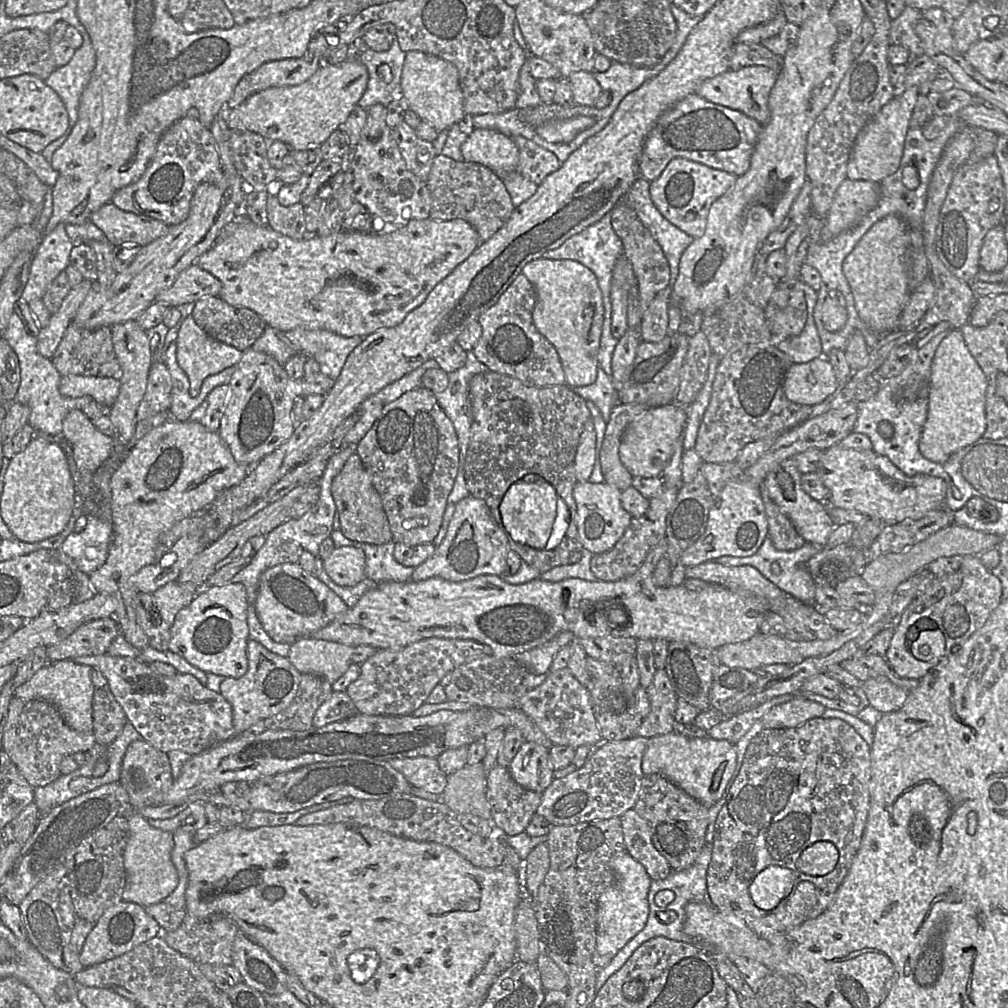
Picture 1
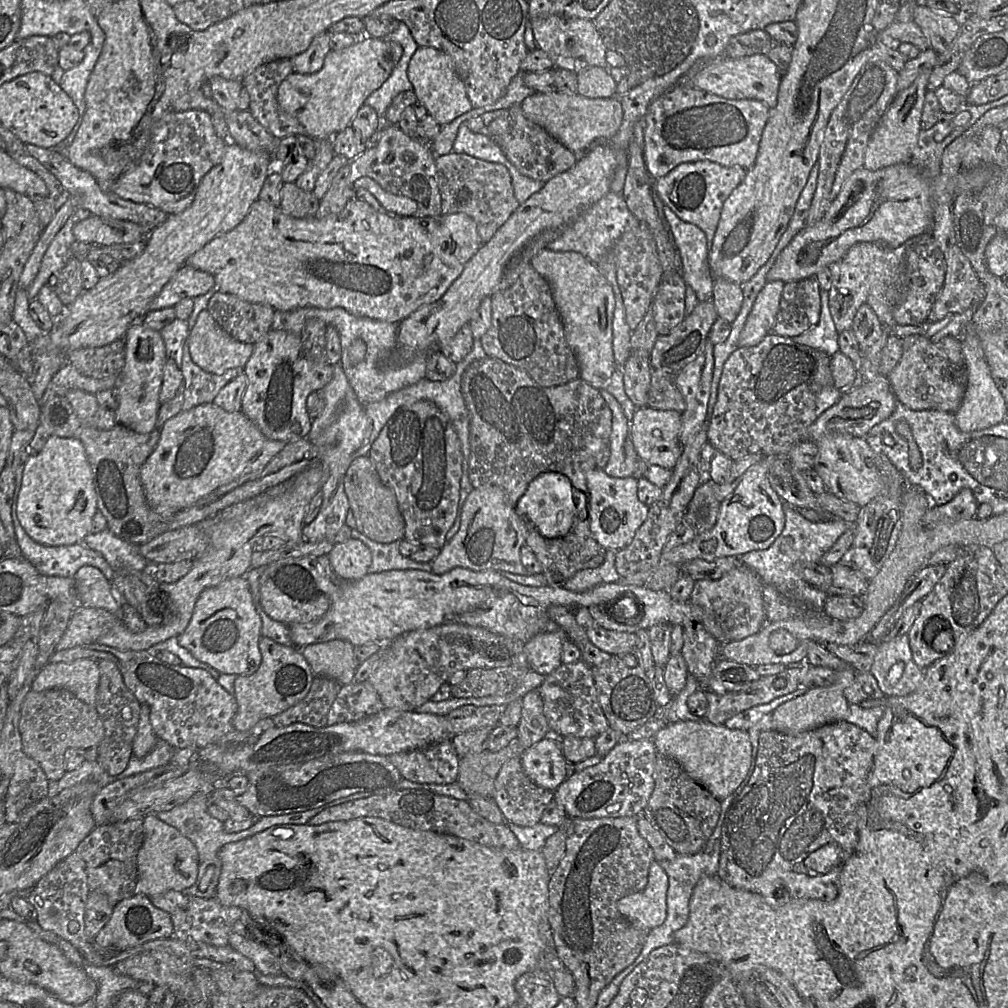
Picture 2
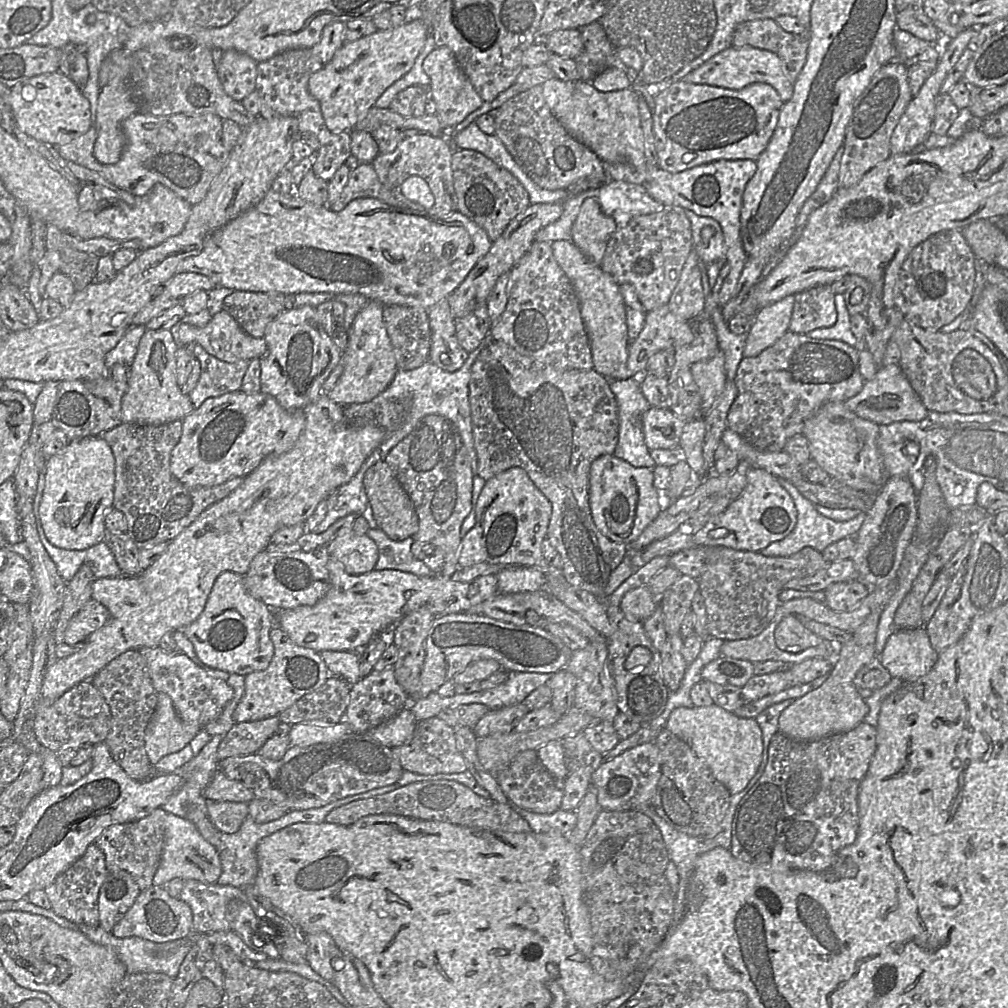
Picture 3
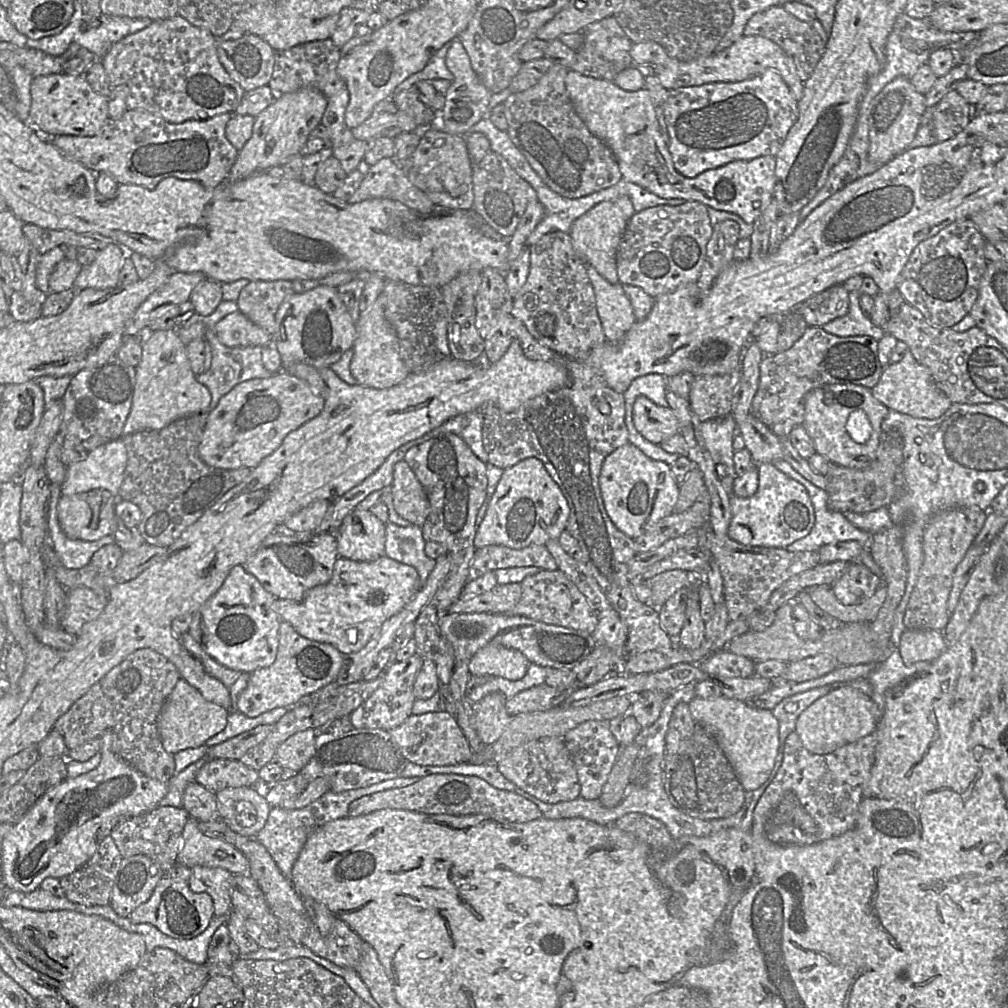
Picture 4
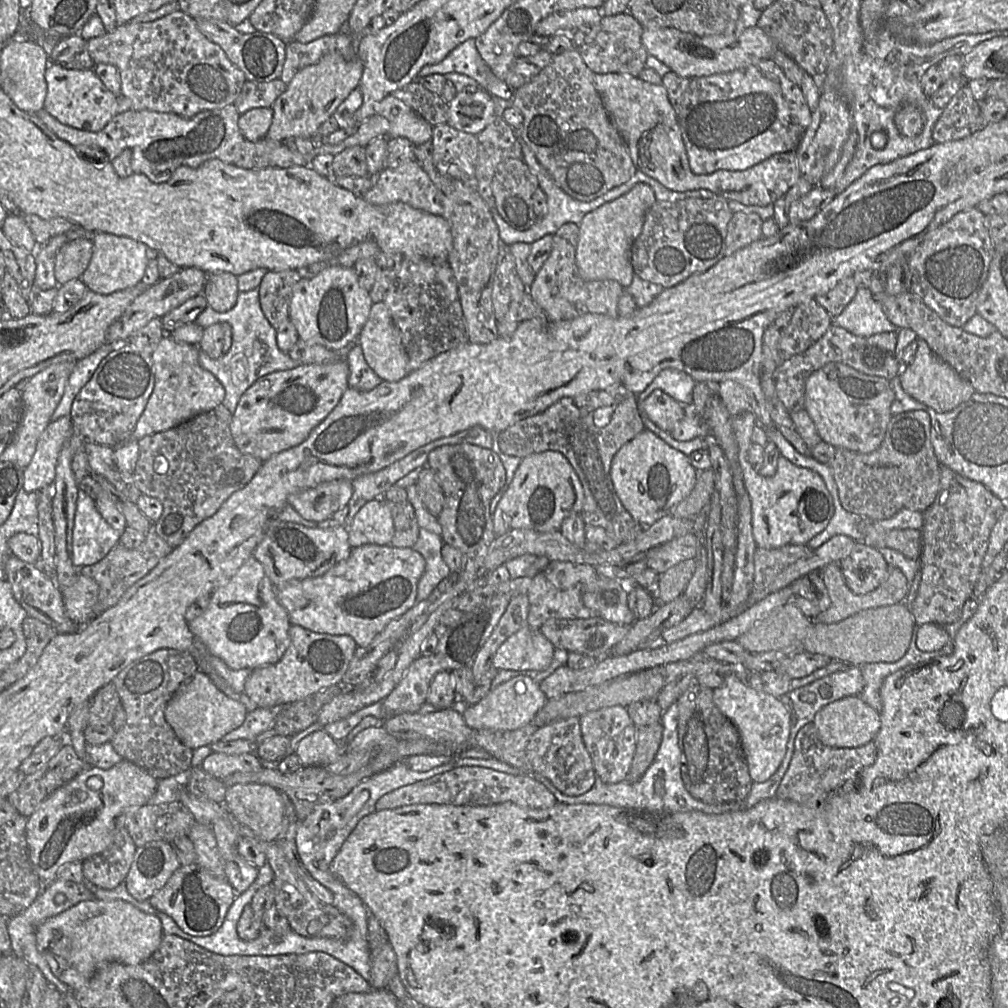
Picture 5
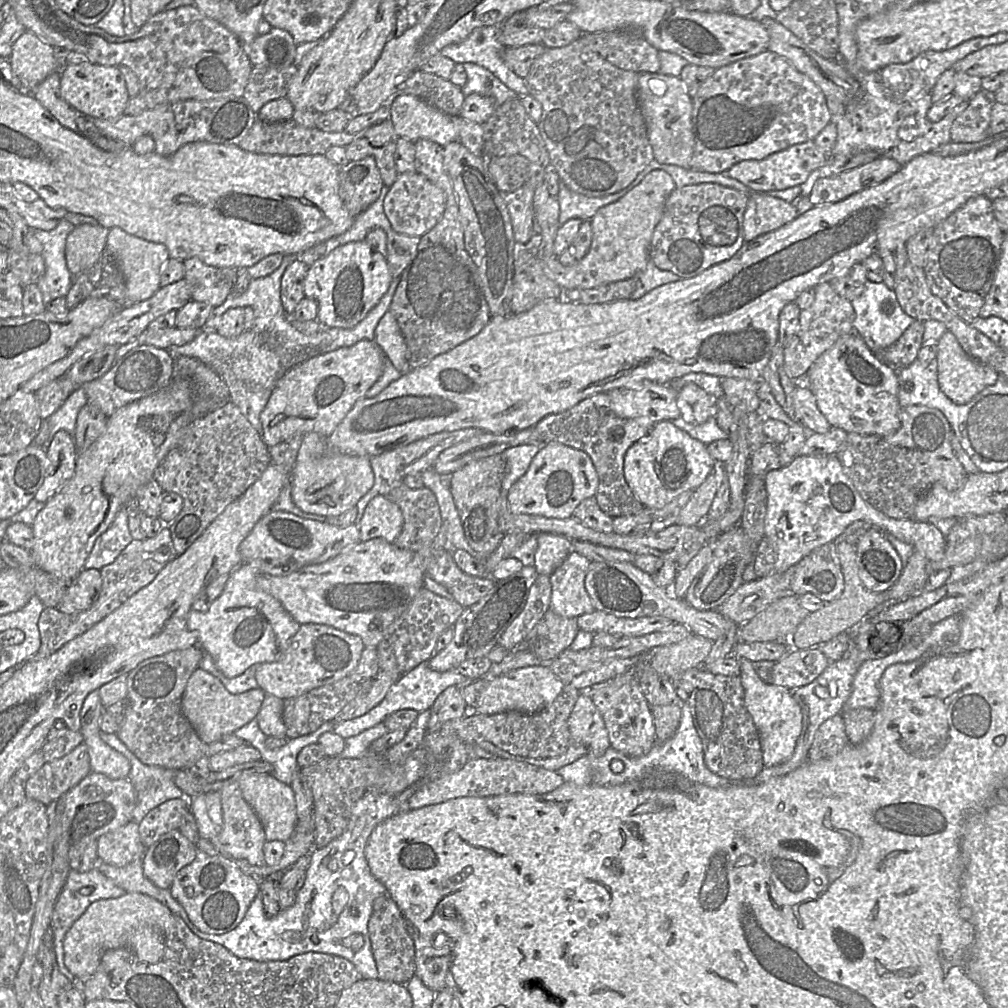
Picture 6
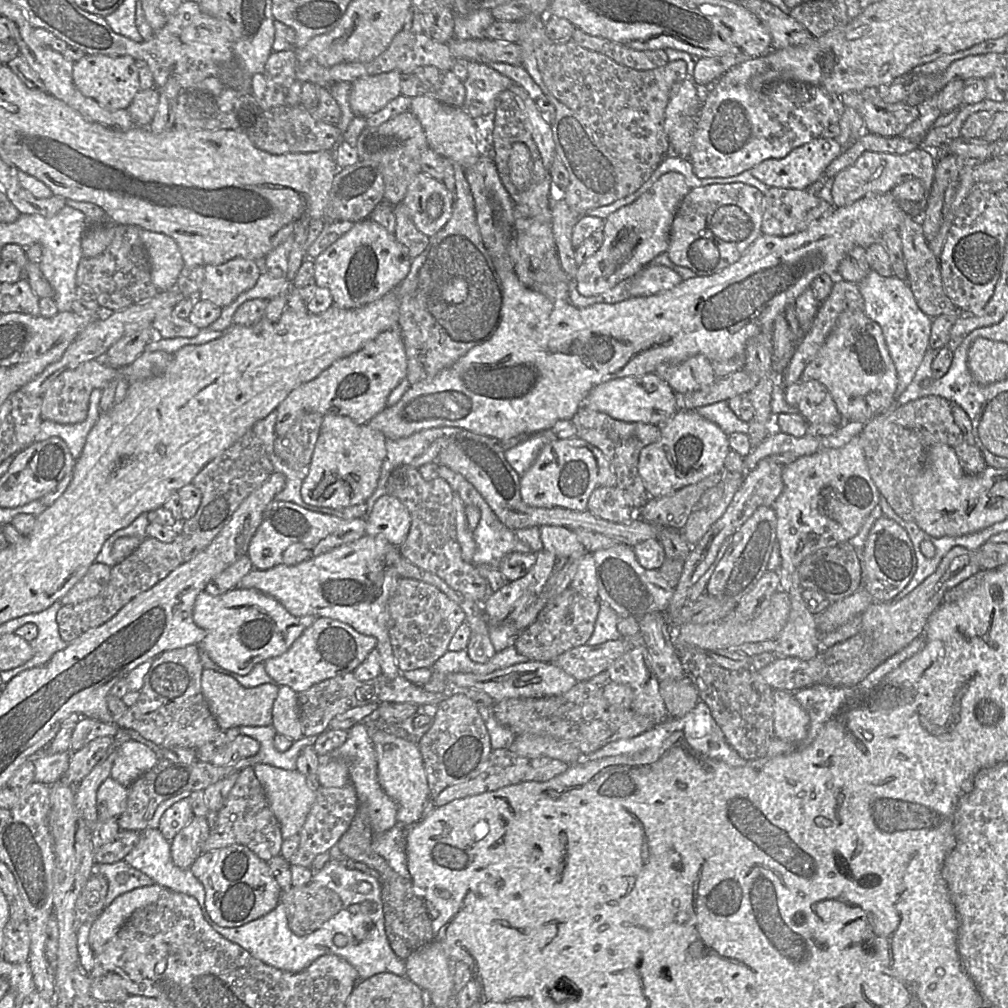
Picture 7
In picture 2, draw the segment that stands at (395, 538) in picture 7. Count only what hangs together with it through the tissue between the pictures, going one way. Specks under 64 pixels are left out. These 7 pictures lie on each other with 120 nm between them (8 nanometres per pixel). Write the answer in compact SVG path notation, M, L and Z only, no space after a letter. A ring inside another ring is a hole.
M350 538L335 544L327 556L334 572L342 581L356 581L369 574L372 553L369 547L358 539Z

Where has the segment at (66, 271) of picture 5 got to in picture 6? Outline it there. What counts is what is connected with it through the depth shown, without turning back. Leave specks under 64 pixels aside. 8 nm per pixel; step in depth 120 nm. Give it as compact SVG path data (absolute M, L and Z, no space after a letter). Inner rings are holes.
M81 224L68 235L65 259L72 275L90 269L104 254L109 229L99 224Z

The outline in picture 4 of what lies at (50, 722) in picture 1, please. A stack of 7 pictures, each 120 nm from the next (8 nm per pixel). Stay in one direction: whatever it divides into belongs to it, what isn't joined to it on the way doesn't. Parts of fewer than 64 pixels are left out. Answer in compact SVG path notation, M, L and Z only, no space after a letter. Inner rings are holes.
M94 684L69 710L60 716L53 727L63 738L68 751L85 743L87 740L97 738L106 731L112 730L114 725L115 707L110 699L103 693L100 685Z

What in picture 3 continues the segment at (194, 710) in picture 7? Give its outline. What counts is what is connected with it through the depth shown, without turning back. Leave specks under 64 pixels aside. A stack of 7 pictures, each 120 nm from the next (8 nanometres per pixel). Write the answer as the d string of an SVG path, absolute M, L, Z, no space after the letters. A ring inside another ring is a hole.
M136 649L128 650L108 663L90 681L110 707L111 730L103 742L115 762L128 776L138 781L162 774L156 773L145 750L145 729L158 701L158 693L153 687L145 658Z

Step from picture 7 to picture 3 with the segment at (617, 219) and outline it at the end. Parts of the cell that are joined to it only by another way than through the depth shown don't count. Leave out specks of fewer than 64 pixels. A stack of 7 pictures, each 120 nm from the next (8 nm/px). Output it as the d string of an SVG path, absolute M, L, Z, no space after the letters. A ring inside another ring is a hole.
M587 198L581 206L580 212L572 227L571 241L594 264L600 266L610 238L618 230L615 220L605 215L599 203L594 198Z

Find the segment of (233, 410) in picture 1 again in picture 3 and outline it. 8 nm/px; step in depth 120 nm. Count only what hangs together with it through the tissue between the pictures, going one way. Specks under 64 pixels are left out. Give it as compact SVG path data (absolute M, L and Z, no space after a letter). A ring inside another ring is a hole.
M302 306L284 310L268 324L263 337L267 353L261 358L260 391L274 397L288 410L303 410L313 404L343 355L343 349L316 320L316 308Z

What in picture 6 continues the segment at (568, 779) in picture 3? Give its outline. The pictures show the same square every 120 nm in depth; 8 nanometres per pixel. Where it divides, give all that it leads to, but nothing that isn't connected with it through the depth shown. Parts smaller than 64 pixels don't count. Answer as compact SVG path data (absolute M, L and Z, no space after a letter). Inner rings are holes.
M634 667L595 684L589 688L589 695L603 717L611 747L630 757L643 756L650 751L655 744L652 707L643 695Z

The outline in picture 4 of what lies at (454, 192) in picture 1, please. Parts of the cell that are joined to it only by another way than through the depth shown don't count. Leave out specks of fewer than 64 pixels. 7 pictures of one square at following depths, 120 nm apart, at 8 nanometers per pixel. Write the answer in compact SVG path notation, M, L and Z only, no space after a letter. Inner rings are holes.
M490 151L473 166L473 193L472 209L483 220L504 237L510 237L515 232L529 203L537 199L534 188L510 166L499 154Z

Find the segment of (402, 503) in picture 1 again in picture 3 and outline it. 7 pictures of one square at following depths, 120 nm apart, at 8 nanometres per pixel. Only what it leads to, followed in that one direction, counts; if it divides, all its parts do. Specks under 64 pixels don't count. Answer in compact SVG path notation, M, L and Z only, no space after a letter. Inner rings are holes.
M427 415L383 461L391 467L415 507L419 527L413 535L414 540L431 543L443 550L445 559L439 575L451 578L460 568L461 526L472 509L475 476L457 427L444 416Z

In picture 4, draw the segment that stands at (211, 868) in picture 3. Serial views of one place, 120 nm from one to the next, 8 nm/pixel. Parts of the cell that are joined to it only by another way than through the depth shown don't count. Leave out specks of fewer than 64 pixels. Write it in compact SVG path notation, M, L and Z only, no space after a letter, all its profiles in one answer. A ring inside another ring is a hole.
M192 817L187 820L175 865L220 867L232 874L248 874L247 857L231 843L205 834L198 823Z

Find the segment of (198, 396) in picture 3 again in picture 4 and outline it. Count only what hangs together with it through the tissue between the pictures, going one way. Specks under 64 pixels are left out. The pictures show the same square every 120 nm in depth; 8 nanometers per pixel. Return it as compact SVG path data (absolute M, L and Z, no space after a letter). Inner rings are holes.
M208 334L207 344L212 354L211 366L197 375L197 380L208 388L212 408L236 385L273 375L262 363L261 346L226 347L214 334Z

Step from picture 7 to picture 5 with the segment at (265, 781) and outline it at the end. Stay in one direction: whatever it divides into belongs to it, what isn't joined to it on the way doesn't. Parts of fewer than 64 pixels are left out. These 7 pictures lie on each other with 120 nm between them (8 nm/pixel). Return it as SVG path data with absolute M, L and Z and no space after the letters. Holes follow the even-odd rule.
M235 784L227 788L225 807L260 839L275 842L283 828L281 793L266 784Z

